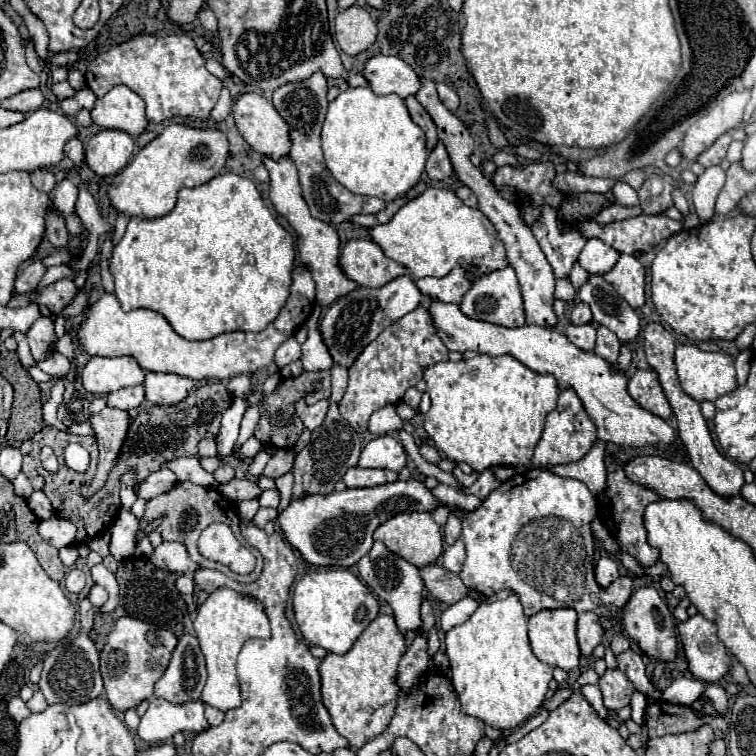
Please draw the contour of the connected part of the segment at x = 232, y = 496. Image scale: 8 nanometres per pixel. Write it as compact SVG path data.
M233 478L229 484L223 484L223 486L219 486L217 490L219 490L225 498L229 498L231 502L235 502L235 504L239 504L239 502L243 502L243 500L257 498L257 496L263 492L253 478L243 478L243 480Z

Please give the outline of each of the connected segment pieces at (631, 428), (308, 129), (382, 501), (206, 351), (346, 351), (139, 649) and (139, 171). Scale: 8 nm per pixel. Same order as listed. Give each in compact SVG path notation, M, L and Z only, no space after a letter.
M437 300L429 304L429 312L433 316L439 338L449 350L457 350L461 354L467 350L475 350L479 354L489 354L489 356L509 354L517 358L521 364L529 366L533 372L553 374L557 378L559 390L565 390L565 388L575 390L599 432L599 440L625 444L625 446L639 446L639 448L657 444L663 450L671 450L675 430L663 418L643 410L629 396L625 374L617 370L613 364L605 362L605 358L593 352L579 350L577 346L569 342L565 334L557 332L555 328L529 326L529 324L521 328L505 328L505 326L497 326L489 322L479 322L461 314L457 304L445 304Z
M313 74L311 78L295 84L285 84L273 92L273 106L283 116L283 120L291 128L291 160L295 162L299 170L299 182L303 188L303 198L313 214L313 218L329 222L329 224L341 224L347 222L355 214L377 214L385 208L385 202L381 198L373 196L357 196L345 190L335 178L329 174L323 152L321 152L321 124L327 112L327 78L323 74Z
M417 478L397 480L373 488L347 488L329 496L305 496L293 500L279 512L279 524L287 542L315 566L349 568L357 564L373 546L371 536L379 524L401 512L435 512L441 502Z
M297 266L293 270L291 294L281 308L279 316L261 332L227 332L219 334L211 340L189 342L181 338L171 324L153 310L133 310L123 312L115 294L105 292L97 302L91 304L85 320L79 324L77 342L89 356L133 356L143 370L149 372L171 372L179 376L187 376L191 380L203 378L233 378L239 374L253 374L257 370L267 368L273 362L275 350L295 334L295 330L307 320L311 306L315 300L315 282L305 266Z
M399 276L391 282L387 282L381 288L355 288L347 296L341 296L323 316L319 328L323 334L325 344L329 346L329 352L335 360L335 364L349 368L355 358L373 342L387 326L403 318L405 314L413 312L423 300L423 294L417 290L417 284L407 276Z
M119 618L101 650L101 676L105 684L105 698L109 700L109 704L115 710L125 712L129 708L137 708L143 700L151 698L153 684L167 670L175 646L177 636L173 632L137 618Z
M171 122L115 176L109 186L111 206L117 212L139 218L165 216L173 210L175 196L181 188L195 188L215 178L223 170L227 156L229 140L219 128L191 128Z

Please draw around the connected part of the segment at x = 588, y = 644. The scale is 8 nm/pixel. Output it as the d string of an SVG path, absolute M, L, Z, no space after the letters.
M581 612L577 620L577 640L581 654L589 656L593 648L601 642L601 636L603 636L603 628L599 624L599 616L595 612Z

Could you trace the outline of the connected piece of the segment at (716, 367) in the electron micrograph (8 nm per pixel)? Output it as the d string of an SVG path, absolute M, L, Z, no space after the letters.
M679 344L675 350L675 366L677 366L681 388L697 402L703 402L703 400L713 402L715 398L731 392L737 386L733 358L723 352L705 352L695 344Z

